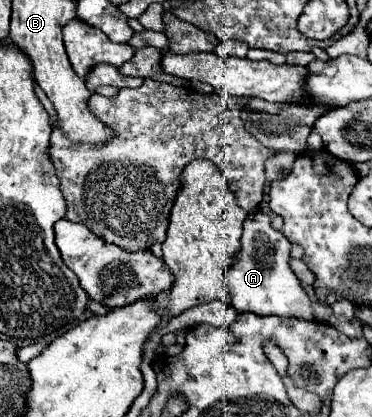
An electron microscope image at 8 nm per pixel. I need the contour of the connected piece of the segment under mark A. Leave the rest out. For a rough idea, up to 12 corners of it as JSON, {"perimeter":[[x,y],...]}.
{"perimeter":[[244,220],[226,274],[238,312],[314,320],[290,240]]}

